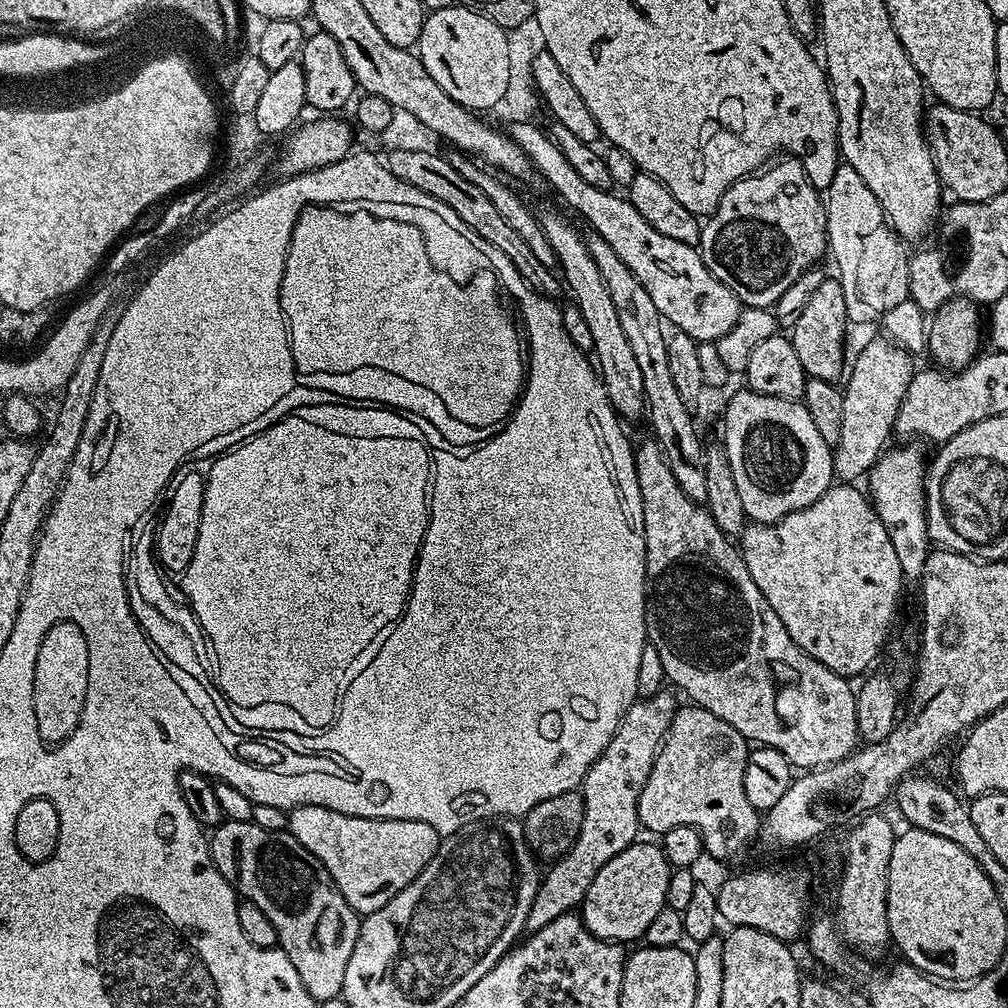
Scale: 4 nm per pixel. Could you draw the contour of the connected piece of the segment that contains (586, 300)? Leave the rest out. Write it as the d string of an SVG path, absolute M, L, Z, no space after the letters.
M548 208L539 213L538 219L542 226L542 234L546 234L546 242L554 246L554 254L558 265L559 275L562 277L563 287L569 292L571 303L582 310L582 318L586 326L590 326L590 334L594 337L594 364L598 369L600 380L604 383L606 394L610 398L612 408L621 421L636 420L645 415L646 401L642 386L642 369L626 339L626 333L618 319L618 309L610 298L610 290L606 290L606 282L602 282L602 274L594 258L590 258L588 241L568 222L560 212Z

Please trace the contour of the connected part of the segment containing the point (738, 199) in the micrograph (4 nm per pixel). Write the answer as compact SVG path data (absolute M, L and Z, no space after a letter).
M795 158L777 159L763 170L734 181L722 194L716 211L703 221L698 251L710 274L727 286L741 302L750 308L771 309L803 272L819 265L829 251L827 210L821 193L809 182L804 165Z

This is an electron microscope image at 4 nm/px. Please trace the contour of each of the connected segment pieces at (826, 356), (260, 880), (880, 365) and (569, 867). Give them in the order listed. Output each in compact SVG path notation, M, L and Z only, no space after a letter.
M826 278L810 302L806 302L798 322L790 330L790 339L794 351L802 361L802 370L805 377L813 380L839 381L846 372L846 360L844 364L844 327L849 327L847 318L846 303L843 297L842 286L836 278Z
M225 819L223 824L211 829L210 847L217 873L226 877L243 899L254 902L254 906L274 922L278 946L288 953L290 962L294 962L294 970L298 970L298 978L302 978L306 994L317 1002L337 999L344 991L346 962L350 962L350 954L354 954L361 917L348 905L346 898L342 898L324 863L314 858L314 854L310 854L310 850L306 850L306 846L302 846L291 832L262 830L262 826L253 824L251 820Z
M887 338L879 339L870 341L857 354L856 361L853 364L851 361L846 376L848 385L842 388L842 435L838 437L832 454L832 471L840 482L856 482L859 476L860 479L867 477L869 470L876 465L880 453L889 443L888 435L893 435L902 398L906 398L906 386L912 381L913 353Z
M661 690L634 701L630 710L626 710L606 750L602 750L594 766L590 766L584 775L582 826L567 852L553 863L556 865L549 872L547 869L543 873L530 906L530 914L526 914L524 927L529 933L542 930L542 926L554 922L554 918L579 909L586 898L586 890L590 890L590 882L594 882L594 874L598 874L598 870L602 870L610 858L637 843L636 832L641 831L638 798L642 798L642 786L646 786L646 778L650 778L654 758L670 730L678 707L678 701L671 694L671 691Z

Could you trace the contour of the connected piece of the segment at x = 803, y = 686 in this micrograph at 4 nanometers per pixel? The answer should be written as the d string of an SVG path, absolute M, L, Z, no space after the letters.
M641 474L638 478L638 490L642 490L642 518L644 519L644 537L646 538L646 562L650 562L650 570L658 570L666 566L670 560L686 554L688 550L698 550L702 556L710 556L718 560L718 566L724 566L724 572L740 586L746 612L748 612L748 630L740 634L740 644L734 646L728 656L728 648L718 656L700 656L706 662L698 662L698 703L695 707L710 710L710 714L722 718L722 722L730 722L738 734L756 746L773 748L789 760L793 769L815 770L824 768L839 760L844 760L858 748L858 718L856 717L856 694L845 677L834 670L822 666L806 650L802 650L786 634L786 626L782 626L782 618L774 614L774 606L762 598L762 590L750 578L750 570L744 561L743 551L736 548L733 541L714 522L703 503L691 500L682 494L682 486L671 482L665 484L648 484L648 476Z

